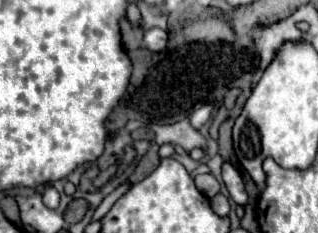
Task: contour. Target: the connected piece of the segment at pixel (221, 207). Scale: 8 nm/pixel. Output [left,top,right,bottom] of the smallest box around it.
[211,194,229,216]

